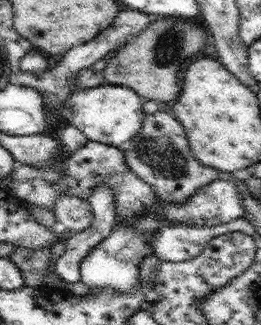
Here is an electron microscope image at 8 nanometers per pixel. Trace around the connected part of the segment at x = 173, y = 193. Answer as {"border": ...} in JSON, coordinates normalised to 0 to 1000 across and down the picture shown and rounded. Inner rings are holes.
{"border":[[[651,342],[559,351],[544,397],[471,455],[471,468],[494,517],[575,569],[605,612],[632,622],[705,625],[755,582],[858,542],[839,520],[778,511],[743,489],[713,409]]]}

